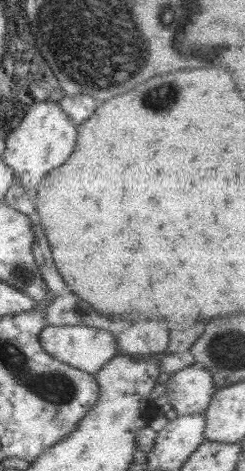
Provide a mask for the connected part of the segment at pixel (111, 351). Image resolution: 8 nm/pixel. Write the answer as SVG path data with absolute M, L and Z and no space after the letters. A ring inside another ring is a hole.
M82 325L47 326L39 334L39 343L49 355L92 375L101 370L107 361L119 354L116 340L115 336L107 330Z

